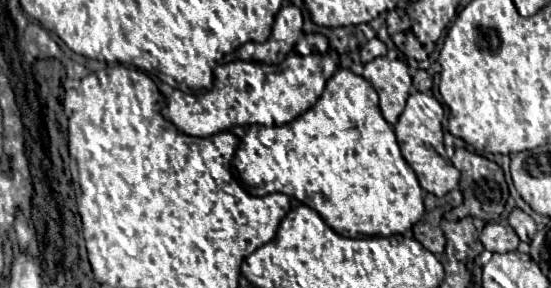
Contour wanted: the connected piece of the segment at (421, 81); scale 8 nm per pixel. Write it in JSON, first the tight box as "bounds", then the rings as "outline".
{"bounds":[413,70,433,92],"outline":[[[417,70],[417,74],[413,76],[413,86],[415,86],[419,92],[429,92],[431,86],[433,86],[433,78],[431,78],[425,70]]]}

